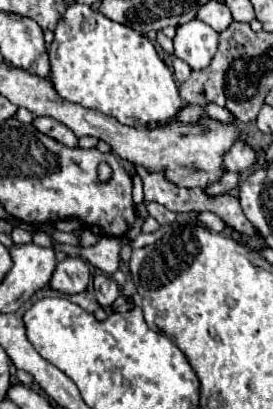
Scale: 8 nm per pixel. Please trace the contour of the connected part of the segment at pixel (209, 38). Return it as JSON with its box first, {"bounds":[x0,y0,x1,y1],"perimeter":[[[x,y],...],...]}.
{"bounds":[174,19,218,69],"perimeter":[[[192,19],[178,27],[174,37],[174,55],[184,59],[192,69],[204,69],[210,65],[218,45],[218,33],[198,21]]]}

